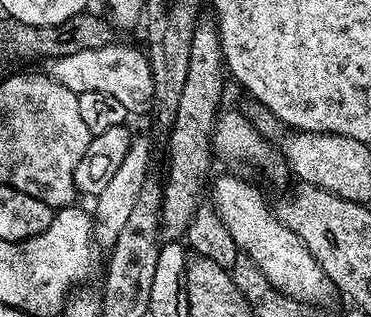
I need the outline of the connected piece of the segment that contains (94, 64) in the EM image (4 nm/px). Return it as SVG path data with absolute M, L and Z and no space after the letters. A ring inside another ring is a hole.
M114 43L107 47L95 47L95 51L75 51L75 55L55 57L48 62L47 73L73 93L99 91L103 95L111 95L111 99L127 107L130 115L144 114L152 103L149 58L141 49L132 49L129 45Z

